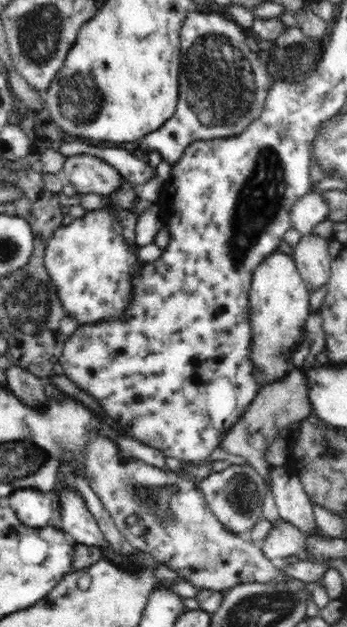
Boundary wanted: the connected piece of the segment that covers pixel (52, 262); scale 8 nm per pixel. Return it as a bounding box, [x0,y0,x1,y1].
[43,179,144,325]

